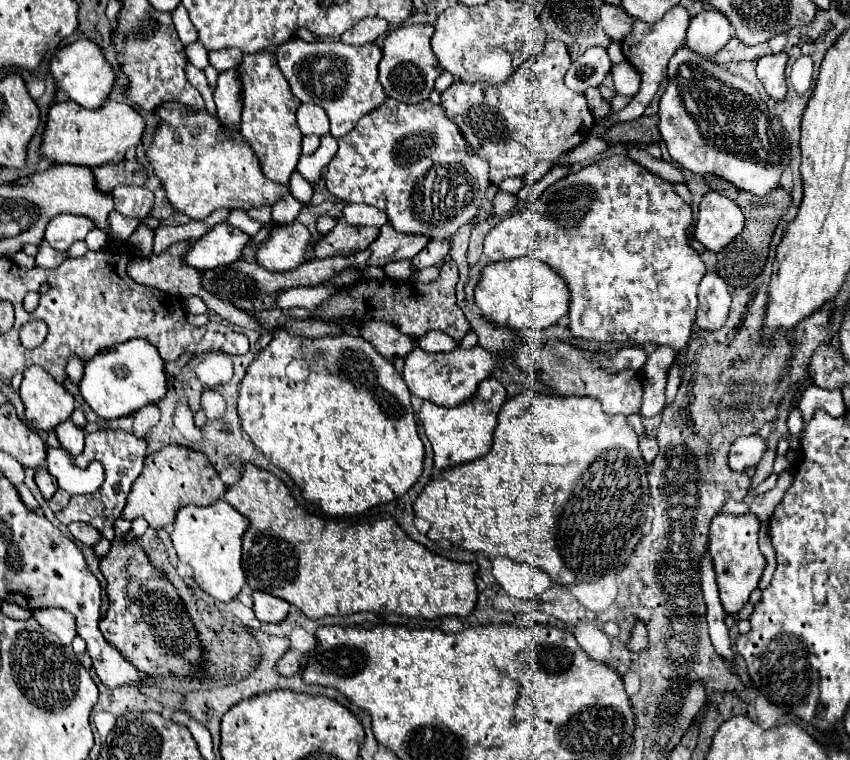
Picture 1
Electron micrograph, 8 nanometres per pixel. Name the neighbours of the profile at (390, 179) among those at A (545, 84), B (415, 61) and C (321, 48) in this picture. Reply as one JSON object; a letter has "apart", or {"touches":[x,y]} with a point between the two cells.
{"A":{"touches":[466,143]},"B":{"touches":[407,103]},"C":{"touches":[362,117]}}

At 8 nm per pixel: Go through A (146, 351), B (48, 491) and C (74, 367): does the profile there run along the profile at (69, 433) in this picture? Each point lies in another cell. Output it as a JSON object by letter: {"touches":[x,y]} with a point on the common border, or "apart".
{"A":"apart","B":"apart","C":"apart"}

